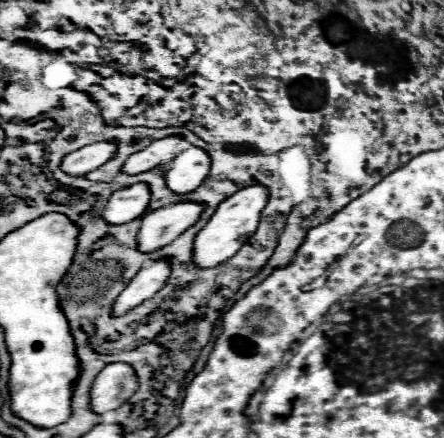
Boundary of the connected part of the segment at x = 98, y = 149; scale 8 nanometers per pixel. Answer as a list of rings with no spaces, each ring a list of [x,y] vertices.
[[[95,142],[67,154],[61,162],[61,170],[69,176],[85,176],[91,170],[103,166],[109,158],[113,158],[113,154],[115,154],[113,142]]]

